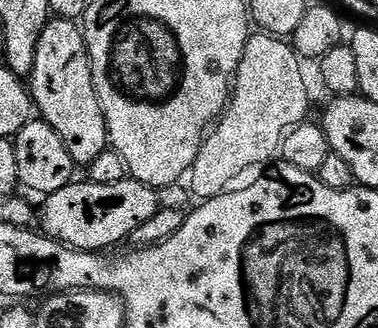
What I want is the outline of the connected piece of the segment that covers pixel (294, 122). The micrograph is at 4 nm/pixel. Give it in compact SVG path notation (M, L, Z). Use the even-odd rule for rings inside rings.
M267 33L249 38L234 76L228 106L205 134L190 172L190 191L197 200L223 194L243 171L275 158L289 131L309 118L308 83L300 66L302 60L291 42Z

